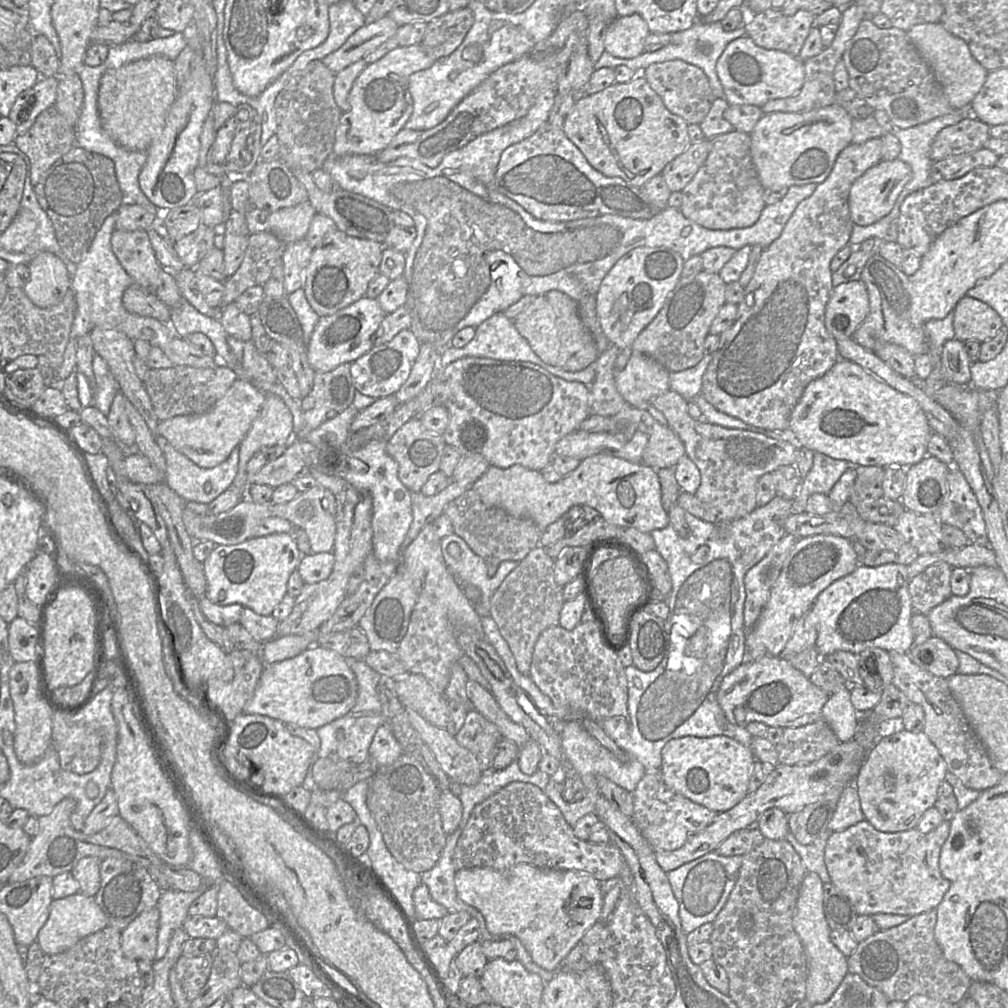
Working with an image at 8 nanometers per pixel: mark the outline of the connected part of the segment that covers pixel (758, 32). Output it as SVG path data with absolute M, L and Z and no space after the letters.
M770 7L760 13L748 14L742 26L746 35L758 46L799 57L801 48L815 24L815 18L808 11L785 15L781 9Z

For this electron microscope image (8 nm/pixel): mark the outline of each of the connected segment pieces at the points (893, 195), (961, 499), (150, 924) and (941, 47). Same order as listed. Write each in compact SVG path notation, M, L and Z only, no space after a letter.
M898 158L890 161L881 160L877 165L868 169L854 181L850 189L849 209L853 223L868 226L890 213L898 196L911 180L911 177L911 167Z
M954 465L947 476L947 496L937 517L942 524L962 530L971 544L989 546L981 506L963 473Z
M157 907L140 913L121 931L124 955L132 960L155 960L160 913Z
M940 22L918 24L906 33L919 54L929 64L950 105L955 109L970 106L983 86L988 71L973 57L965 41L948 32Z

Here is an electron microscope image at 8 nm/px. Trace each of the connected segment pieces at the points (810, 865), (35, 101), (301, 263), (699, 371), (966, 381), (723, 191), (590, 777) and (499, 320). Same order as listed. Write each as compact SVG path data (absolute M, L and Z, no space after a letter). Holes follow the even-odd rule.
M827 829L809 845L799 843L791 831L787 833L785 838L799 854L806 872L817 873L823 883L831 883L824 861L824 851L827 840L832 833L833 831Z
M59 76L40 78L38 82L31 88L32 92L25 95L23 99L29 101L31 111L27 112L27 119L17 126L16 136L26 133L34 124L36 118L44 110L55 105L57 99L57 89Z
M305 239L287 244L281 260L284 271L284 288L288 295L303 287L304 270L312 252L313 247Z
M705 354L701 361L688 369L670 372L670 390L679 393L688 402L701 394L703 375L712 360L712 354Z
M953 338L944 343L940 351L942 374L955 385L971 386L972 361L965 348L965 343Z
M733 130L717 135L711 139L711 149L707 159L699 168L691 181L682 190L683 200L679 207L682 214L709 229L735 229L753 225L759 218L764 202L764 187L762 186L751 156L750 133Z
M579 721L565 722L560 733L563 749L567 756L567 766L561 766L550 776L545 788L546 796L560 809L566 822L573 827L577 821L589 813L595 813L596 801L600 795L596 777L605 776L613 783L632 793L646 773L641 762L630 758L628 762L620 762L610 751L603 747L582 727ZM573 779L573 790L576 792L574 800L564 798L565 780Z
M496 313L475 327L474 338L462 348L449 346L439 357L438 368L444 368L451 362L464 357L492 358L503 361L528 361L532 362L549 373L547 366L552 366L542 361L532 350L528 341L520 335L513 321L505 317L503 313Z

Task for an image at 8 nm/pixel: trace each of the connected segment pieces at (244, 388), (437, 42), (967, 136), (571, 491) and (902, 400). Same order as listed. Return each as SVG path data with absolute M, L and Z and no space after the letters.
M238 378L226 394L209 410L201 414L179 415L163 421L157 426L157 438L164 438L177 451L202 468L213 468L239 446L258 417L266 393L255 387L249 380Z
M469 7L447 12L427 23L421 47L434 60L453 53L462 43L474 23L474 15Z
M973 115L964 117L958 123L940 130L932 142L930 158L935 162L984 148L990 138L989 129L988 124Z
M606 453L584 458L575 470L555 483L547 482L540 471L514 464L508 468L488 467L470 488L478 493L484 504L501 508L516 518L530 519L541 532L576 504L589 505L597 510L607 522L615 526L632 527L644 533L663 529L670 524L668 512L662 506L661 485L657 470L643 463L630 462Z
M841 358L826 374L805 388L792 411L788 428L794 432L797 444L801 447L845 460L851 466L884 468L907 468L921 461L928 455L927 444L933 433L925 413L915 399L877 380L858 364Z

